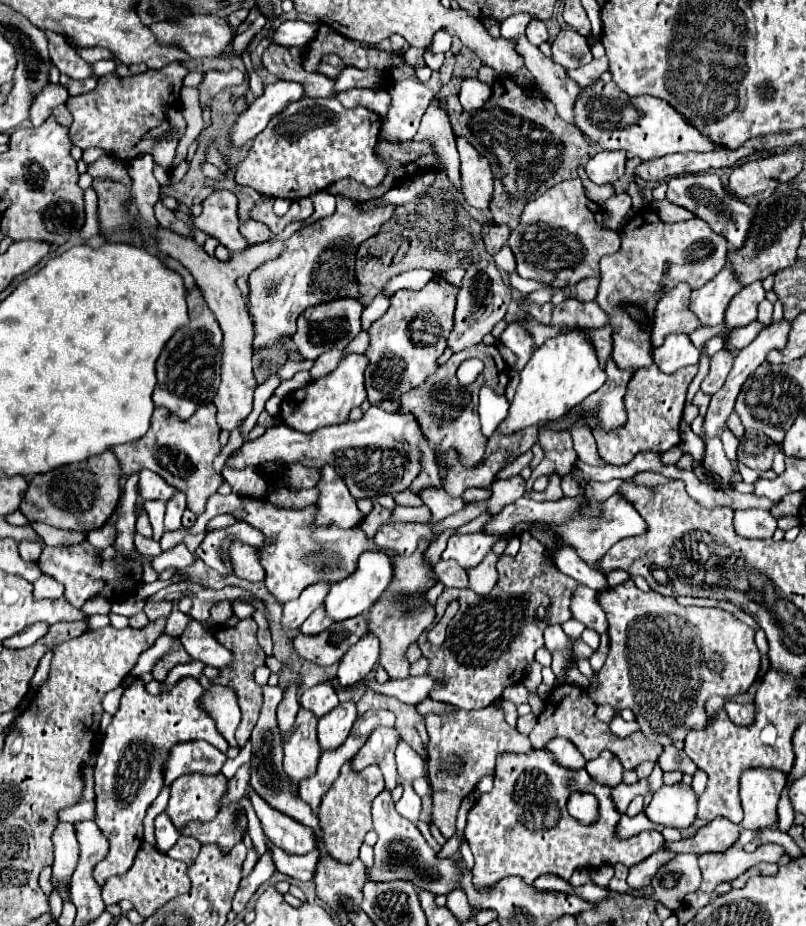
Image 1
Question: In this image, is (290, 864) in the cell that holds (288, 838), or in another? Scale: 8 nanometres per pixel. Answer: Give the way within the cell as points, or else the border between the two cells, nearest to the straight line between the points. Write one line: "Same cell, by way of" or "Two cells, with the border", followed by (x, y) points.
Two cells, with the border (268, 841), (272, 842), (276, 847), (283, 849), (286, 853), (292, 855), (307, 855), (308, 853), (315, 851), (317, 848)

